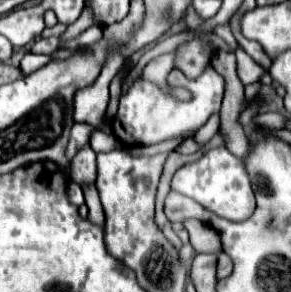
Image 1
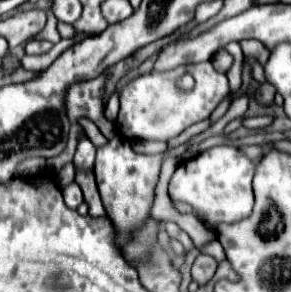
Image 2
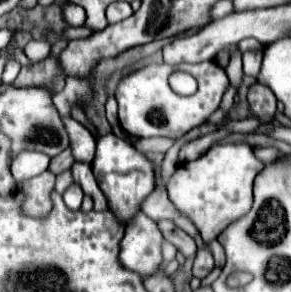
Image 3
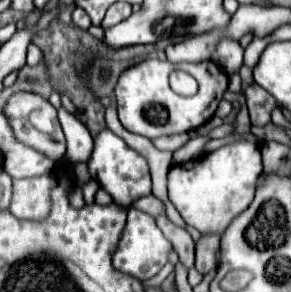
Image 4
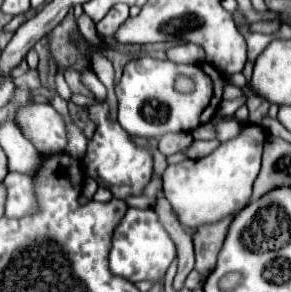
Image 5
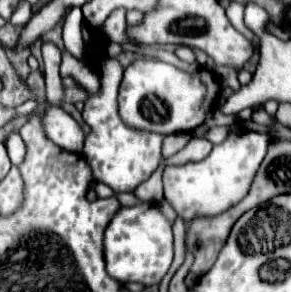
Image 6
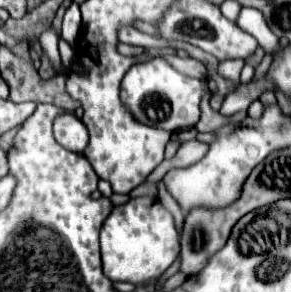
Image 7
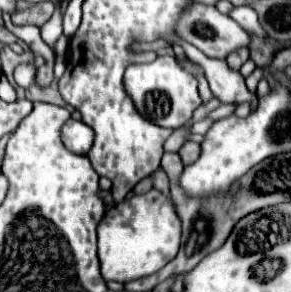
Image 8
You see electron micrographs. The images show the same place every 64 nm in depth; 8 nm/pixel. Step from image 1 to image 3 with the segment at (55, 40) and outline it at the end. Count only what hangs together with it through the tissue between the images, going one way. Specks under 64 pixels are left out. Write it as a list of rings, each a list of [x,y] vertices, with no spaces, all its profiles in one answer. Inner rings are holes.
[[[30,40],[30,42],[26,44],[24,52],[26,52],[28,60],[30,60],[32,64],[36,64],[36,62],[48,58],[48,54],[50,54],[50,44],[48,44],[48,42],[40,42],[40,40]]]

